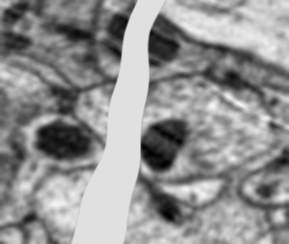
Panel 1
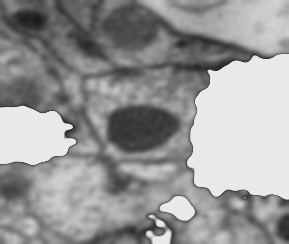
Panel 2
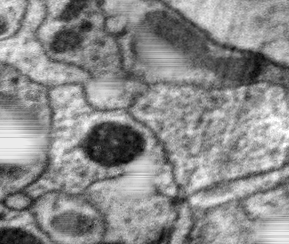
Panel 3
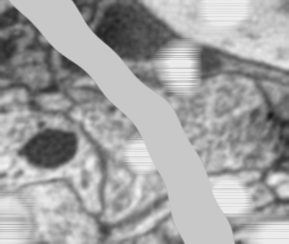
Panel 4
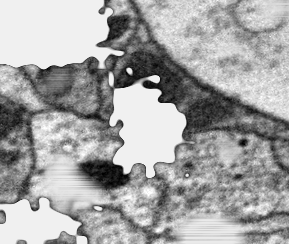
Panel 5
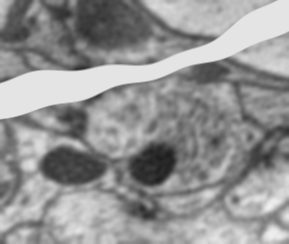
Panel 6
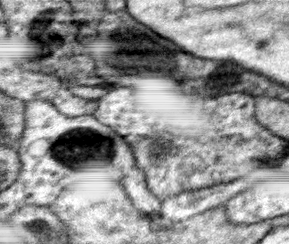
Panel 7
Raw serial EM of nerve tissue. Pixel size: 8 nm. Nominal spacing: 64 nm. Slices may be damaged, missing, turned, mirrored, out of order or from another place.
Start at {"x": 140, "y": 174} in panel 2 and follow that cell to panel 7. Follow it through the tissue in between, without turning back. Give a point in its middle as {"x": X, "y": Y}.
{"x": 185, "y": 207}

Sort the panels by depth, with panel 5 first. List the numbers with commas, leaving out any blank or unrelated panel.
5, 4, 3, 7, 6, 1, 2

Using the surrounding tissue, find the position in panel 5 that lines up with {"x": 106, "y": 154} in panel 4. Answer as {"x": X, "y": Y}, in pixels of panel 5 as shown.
{"x": 159, "y": 187}

